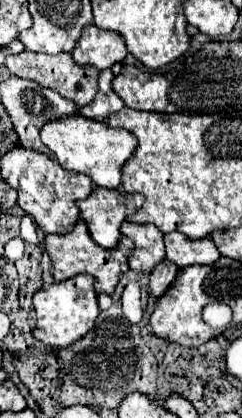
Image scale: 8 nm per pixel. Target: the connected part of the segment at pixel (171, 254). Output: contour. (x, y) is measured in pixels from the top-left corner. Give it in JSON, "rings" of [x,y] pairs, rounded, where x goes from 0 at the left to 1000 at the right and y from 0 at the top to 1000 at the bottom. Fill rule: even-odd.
{"rings":[[[715,553],[715,557],[690,557],[674,572],[682,572],[690,620],[715,624],[740,644],[773,634],[806,634],[806,629],[847,629],[847,634],[888,629],[913,615],[888,581],[864,567],[789,577],[756,557]]]}

